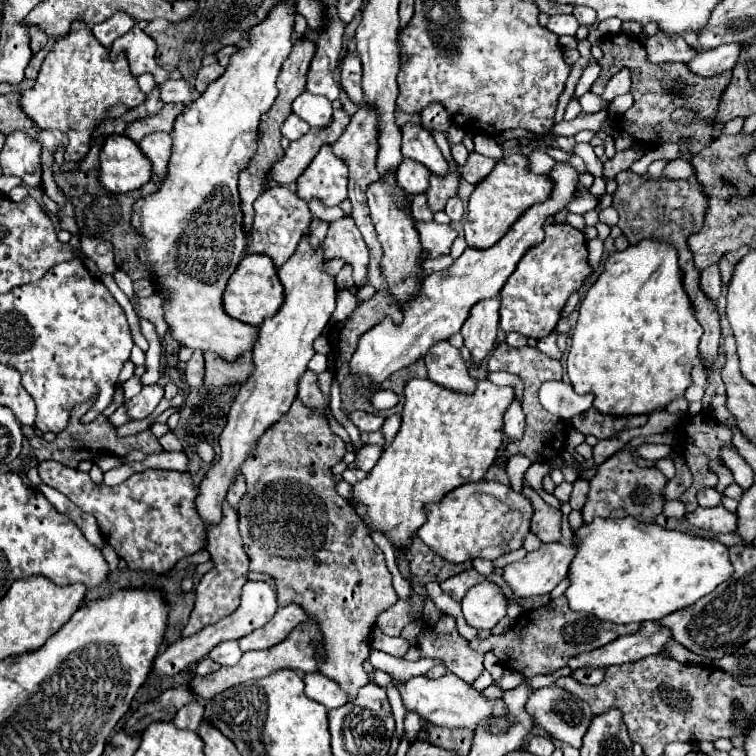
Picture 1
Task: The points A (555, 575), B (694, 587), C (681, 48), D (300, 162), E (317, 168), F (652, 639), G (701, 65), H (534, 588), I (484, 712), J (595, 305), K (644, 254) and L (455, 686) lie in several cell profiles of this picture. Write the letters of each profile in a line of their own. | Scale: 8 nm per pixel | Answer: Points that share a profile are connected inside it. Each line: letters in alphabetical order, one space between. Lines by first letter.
A H
B
C
D
E
F
G
I L
J K

